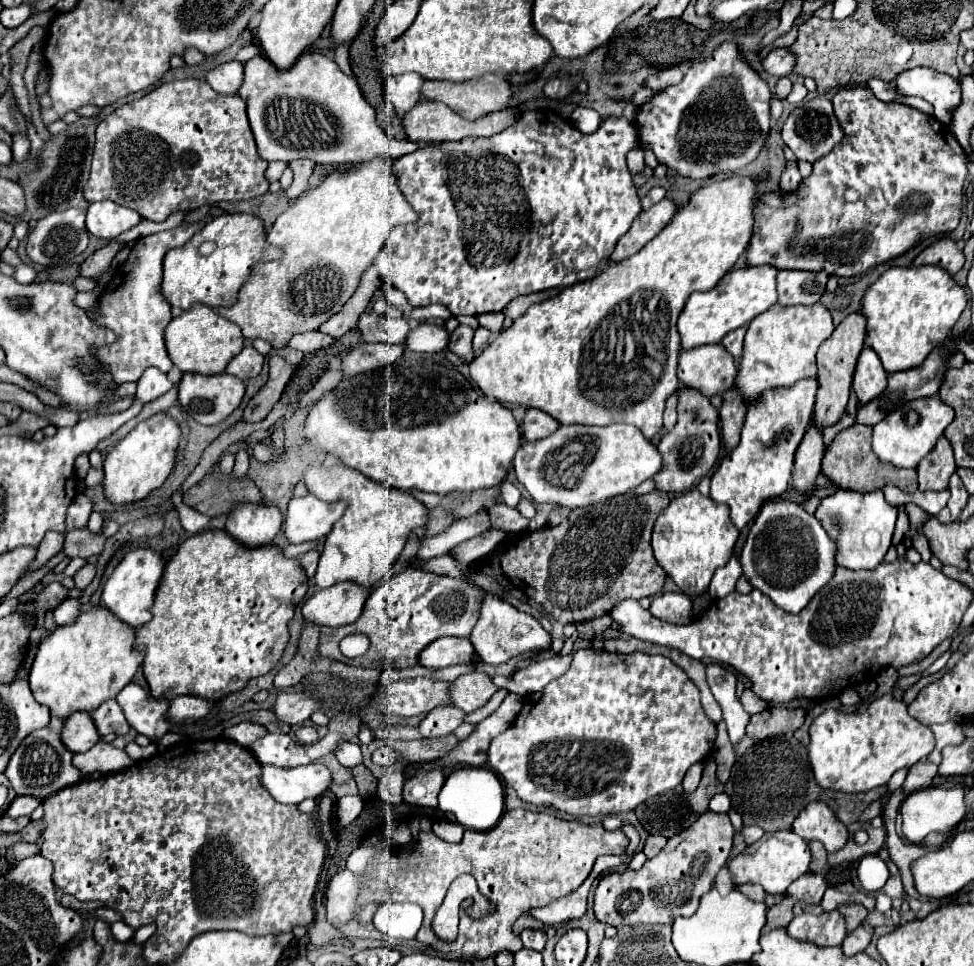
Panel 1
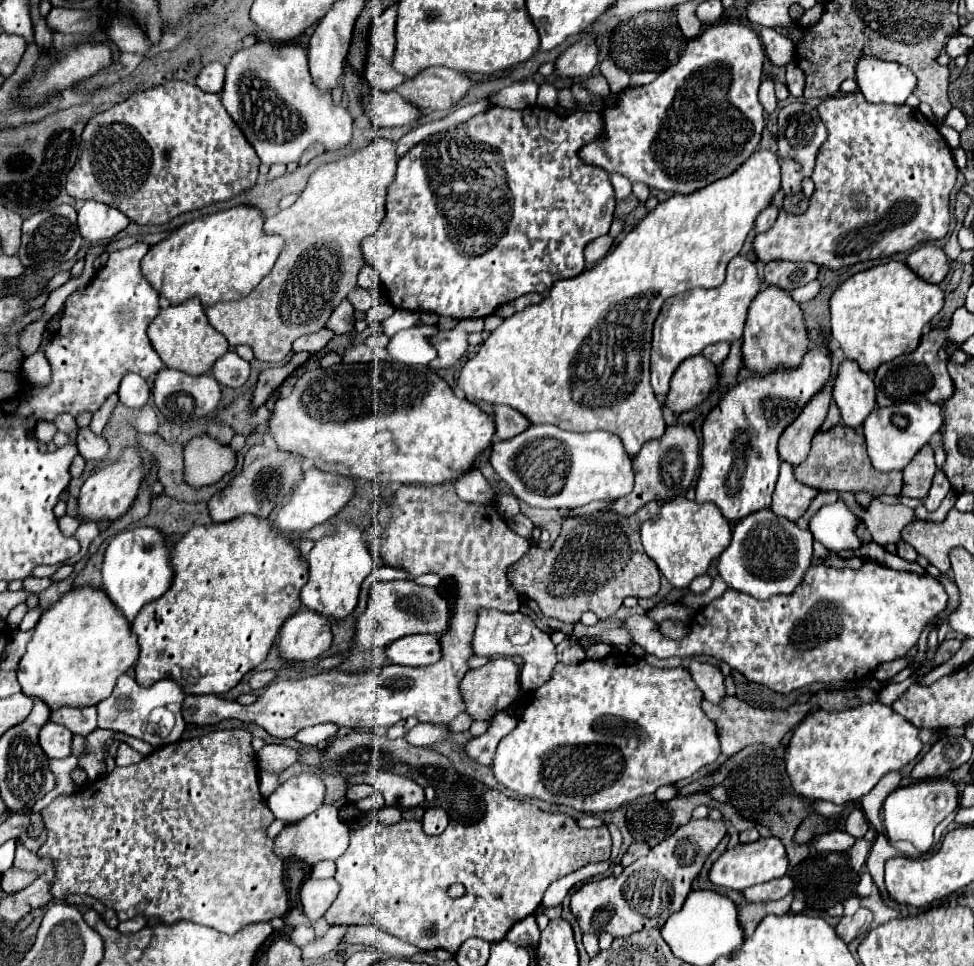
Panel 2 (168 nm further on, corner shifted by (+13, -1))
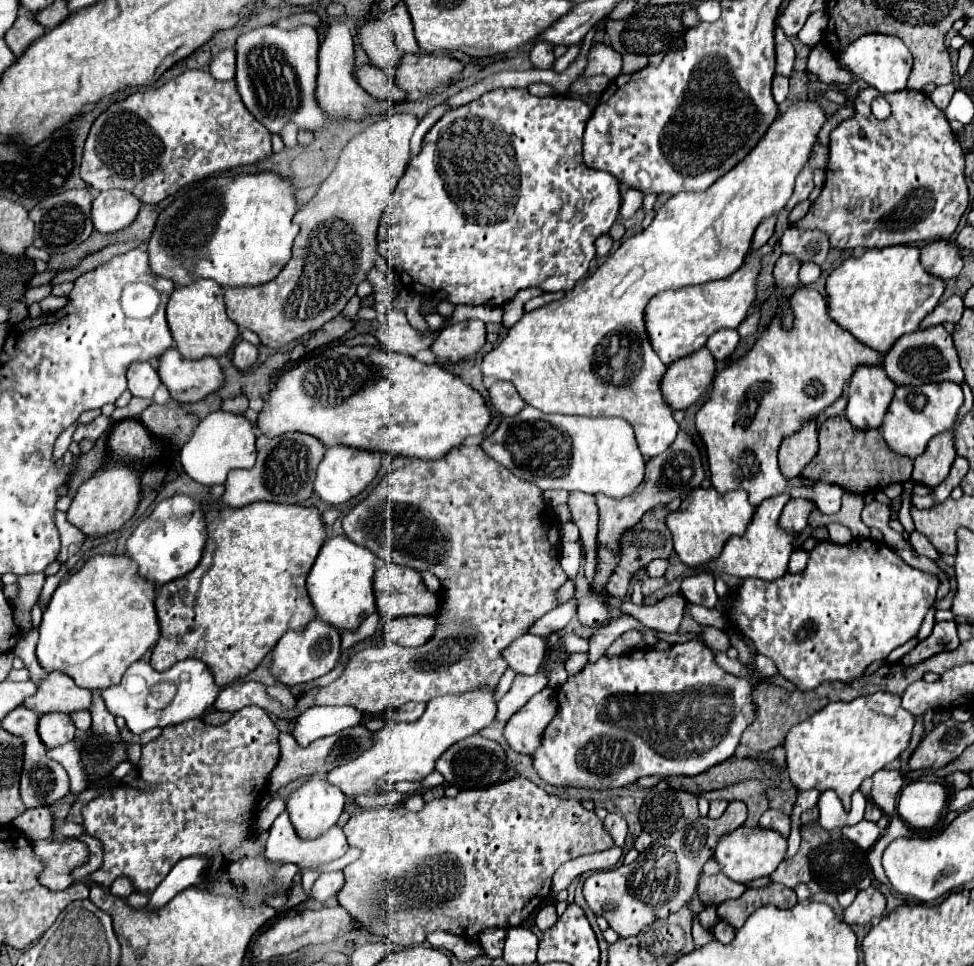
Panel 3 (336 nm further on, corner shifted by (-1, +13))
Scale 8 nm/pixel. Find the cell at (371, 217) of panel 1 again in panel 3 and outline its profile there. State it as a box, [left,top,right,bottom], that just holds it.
[226,113,416,349]

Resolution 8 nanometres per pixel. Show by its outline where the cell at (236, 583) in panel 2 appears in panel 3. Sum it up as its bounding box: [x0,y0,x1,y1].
[152,501,328,687]

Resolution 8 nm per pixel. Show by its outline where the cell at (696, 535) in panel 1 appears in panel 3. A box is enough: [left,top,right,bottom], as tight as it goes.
[666,487,754,569]

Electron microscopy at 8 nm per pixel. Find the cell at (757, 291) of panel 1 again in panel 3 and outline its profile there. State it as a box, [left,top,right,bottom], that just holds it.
[646,244,774,365]

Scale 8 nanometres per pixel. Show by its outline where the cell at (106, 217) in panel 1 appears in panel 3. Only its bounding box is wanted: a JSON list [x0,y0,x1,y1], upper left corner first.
[92,189,140,233]

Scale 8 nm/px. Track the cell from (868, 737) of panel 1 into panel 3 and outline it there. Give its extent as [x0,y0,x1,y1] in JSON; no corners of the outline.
[786,691,914,803]

